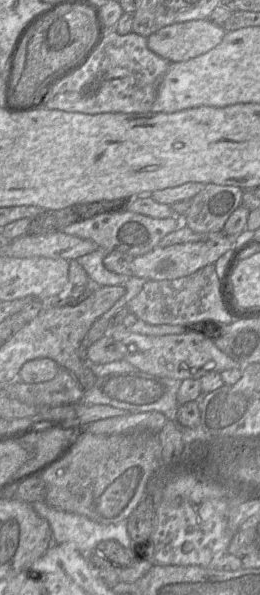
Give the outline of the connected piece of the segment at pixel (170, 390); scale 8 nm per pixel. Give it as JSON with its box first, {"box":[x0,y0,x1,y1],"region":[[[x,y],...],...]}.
{"box":[82,371,181,417],"region":[[[141,371],[112,373],[96,378],[93,386],[84,390],[82,402],[109,405],[131,413],[157,411],[168,417],[173,417],[173,413],[178,407],[177,392],[180,385],[181,381],[178,379],[158,377]]]}

